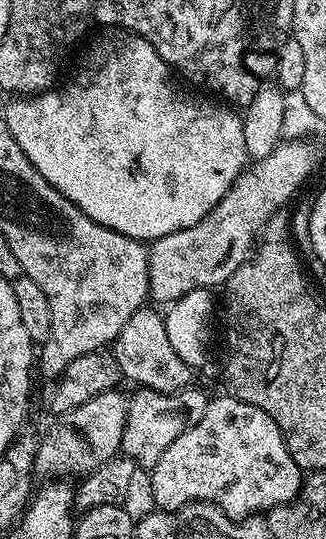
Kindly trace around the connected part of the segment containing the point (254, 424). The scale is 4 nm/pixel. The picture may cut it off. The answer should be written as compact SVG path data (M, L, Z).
M222 397L208 401L205 416L181 432L150 470L151 498L158 509L176 510L190 502L212 502L238 520L292 502L299 495L305 474L293 460L281 428L261 408Z

